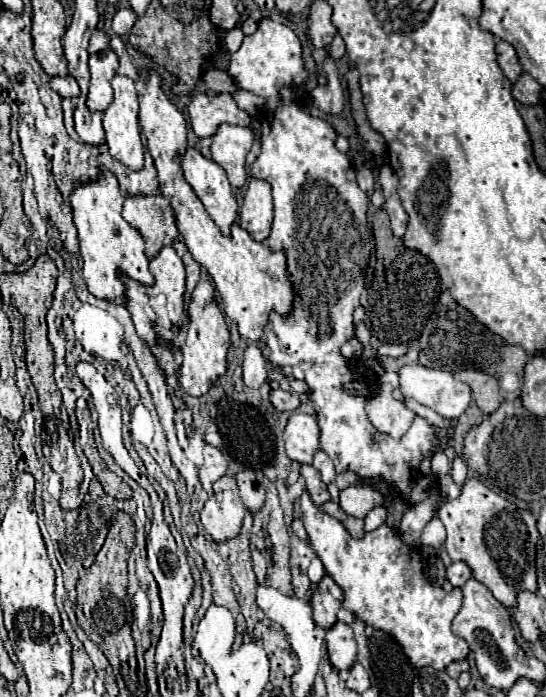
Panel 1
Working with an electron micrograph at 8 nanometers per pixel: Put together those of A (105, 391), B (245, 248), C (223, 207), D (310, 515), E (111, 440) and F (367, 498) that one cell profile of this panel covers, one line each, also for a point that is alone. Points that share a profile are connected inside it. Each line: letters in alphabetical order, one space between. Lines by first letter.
A E
B
C
D
F

